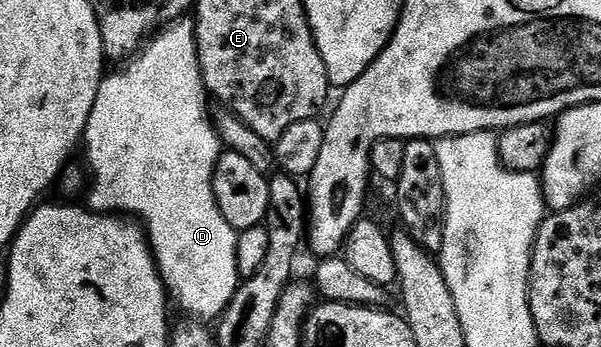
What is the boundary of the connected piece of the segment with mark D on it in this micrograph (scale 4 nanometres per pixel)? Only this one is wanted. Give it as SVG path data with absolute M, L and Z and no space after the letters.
M180 18L174 24L155 33L142 45L141 51L132 56L122 65L120 72L104 75L101 86L97 90L97 102L93 102L93 114L89 114L87 128L83 132L82 147L87 147L87 164L89 169L89 187L86 189L86 203L90 211L104 214L126 214L141 222L151 242L151 254L155 258L155 265L159 268L159 276L163 280L163 286L167 289L168 297L179 303L179 308L191 318L198 318L203 322L211 322L222 317L223 311L229 306L229 302L235 297L239 289L241 277L237 270L237 232L225 222L221 210L217 206L217 198L213 194L213 174L221 155L219 135L215 132L212 117L207 116L207 104L209 105L209 93L203 87L203 75L199 69L199 55L195 45L195 26L190 19Z

